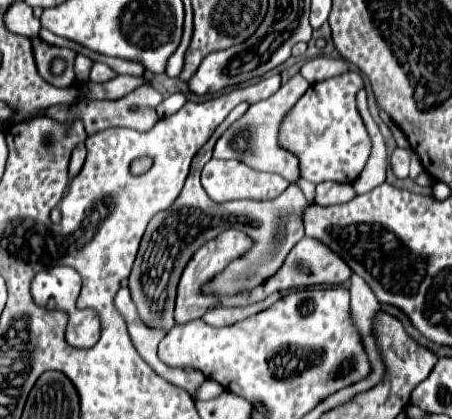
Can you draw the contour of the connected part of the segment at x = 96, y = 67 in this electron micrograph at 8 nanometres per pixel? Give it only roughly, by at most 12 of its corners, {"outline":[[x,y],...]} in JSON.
{"outline":[[95,62],[91,66],[89,80],[105,82],[113,78],[105,64]]}

